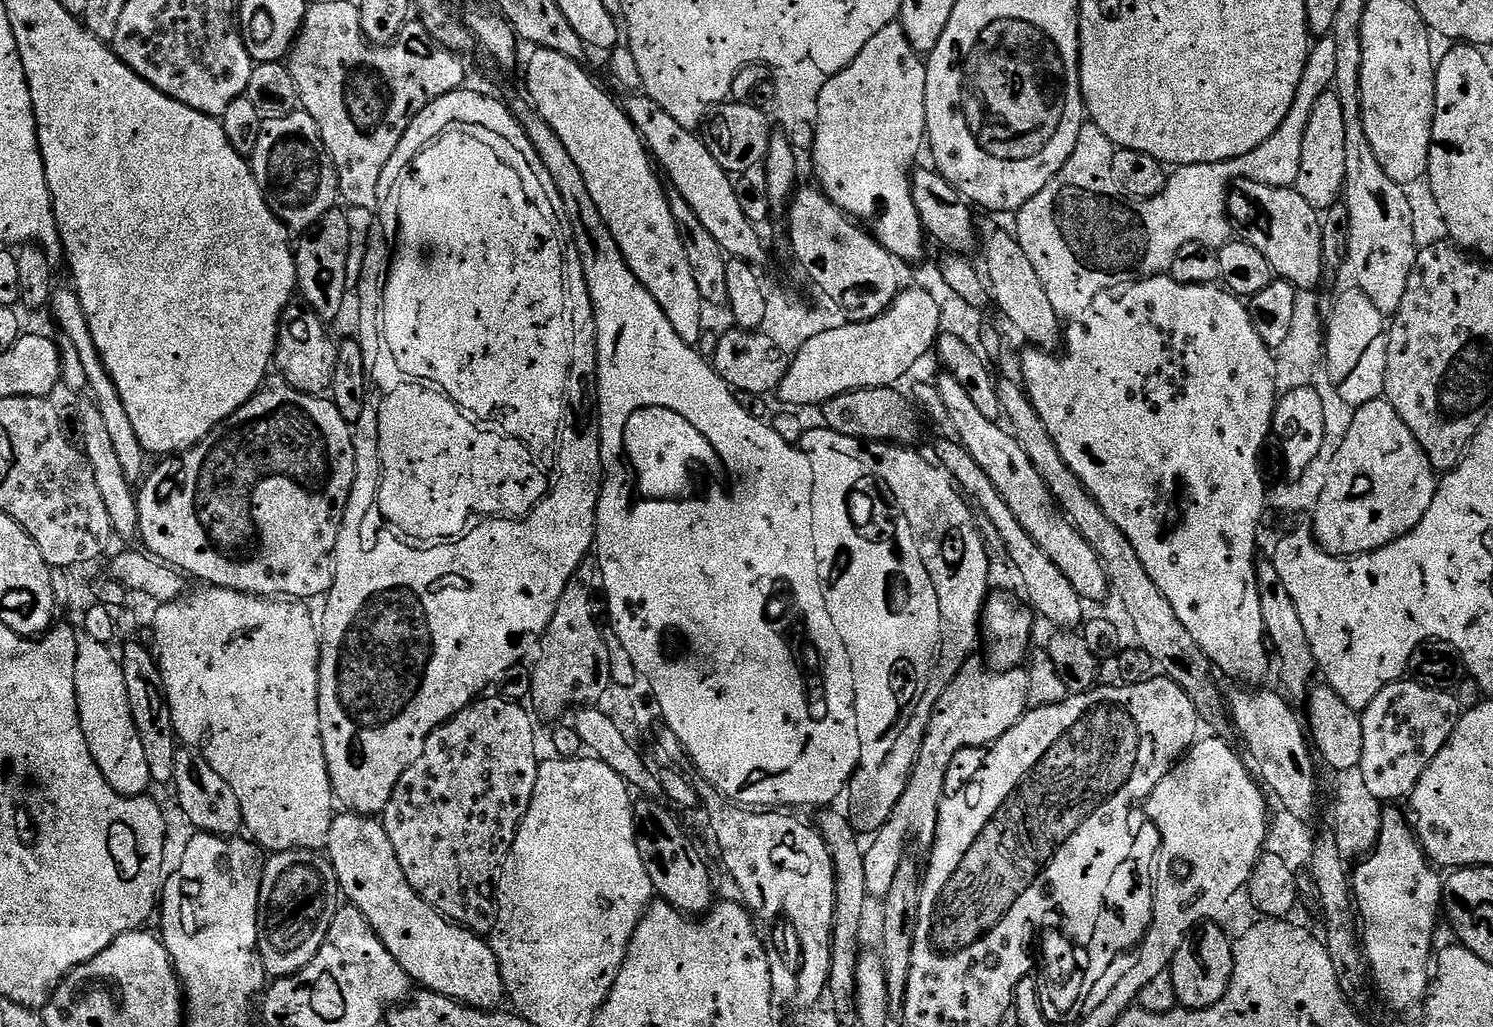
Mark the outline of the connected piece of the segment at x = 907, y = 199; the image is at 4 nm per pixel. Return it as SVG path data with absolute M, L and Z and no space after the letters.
M897 22L878 30L878 34L862 46L862 54L858 54L850 66L831 73L816 98L816 136L812 139L810 164L816 167L819 187L843 212L857 221L867 222L880 245L905 262L923 258L924 238L926 240L924 221L914 204L912 171L917 167L920 151L925 151L928 138L927 69L921 53L914 50L906 30Z

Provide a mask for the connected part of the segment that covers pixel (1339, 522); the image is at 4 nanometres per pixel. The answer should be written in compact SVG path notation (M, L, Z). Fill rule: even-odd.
M1387 398L1366 402L1355 409L1349 432L1334 450L1336 457L1328 468L1328 477L1323 477L1320 500L1314 509L1314 535L1325 552L1331 556L1359 556L1361 552L1372 552L1405 536L1422 522L1426 510L1430 510L1430 502L1434 502L1438 472L1428 461L1428 455L1414 438L1410 426L1402 422Z

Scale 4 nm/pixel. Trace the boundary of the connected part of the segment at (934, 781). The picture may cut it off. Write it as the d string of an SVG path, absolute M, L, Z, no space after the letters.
M972 654L968 657L936 704L935 715L929 722L924 744L917 754L908 785L902 794L903 803L899 813L903 818L918 822L925 818L935 821L940 802L946 795L944 779L948 776L948 763L951 762L952 755L959 748L995 744L998 738L1002 738L1002 734L1006 734L1006 730L1014 727L1029 711L1028 676L1023 672L1023 667L1003 670L987 668L977 656Z

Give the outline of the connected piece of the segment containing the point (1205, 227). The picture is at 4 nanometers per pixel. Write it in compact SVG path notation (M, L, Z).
M1328 34L1317 40L1320 41L1317 44L1315 41L1311 45L1304 81L1298 86L1294 106L1290 114L1286 114L1282 126L1278 126L1274 135L1266 138L1262 146L1237 160L1223 160L1220 164L1186 164L1177 167L1168 181L1167 188L1158 196L1134 196L1123 191L1112 169L1116 145L1110 138L1106 138L1106 134L1097 124L1085 123L1078 138L1078 146L1074 148L1074 154L1070 154L1066 166L1062 166L1060 173L1037 196L1030 198L1015 217L1017 220L1014 235L1019 240L1022 250L1026 250L1026 258L1034 262L1034 268L1044 270L1042 282L1048 288L1050 302L1057 305L1061 303L1059 292L1063 288L1072 288L1074 295L1084 295L1086 299L1092 300L1105 291L1103 288L1111 282L1112 276L1132 276L1128 278L1158 276L1171 269L1182 246L1197 242L1227 241L1230 236L1228 194L1230 185L1235 181L1246 179L1259 184L1269 184L1275 188L1293 187L1298 178L1298 170L1302 166L1302 144L1306 126L1310 122L1310 114L1314 110L1314 102L1318 102L1318 98L1325 90L1333 87L1338 70L1340 47L1335 35Z

